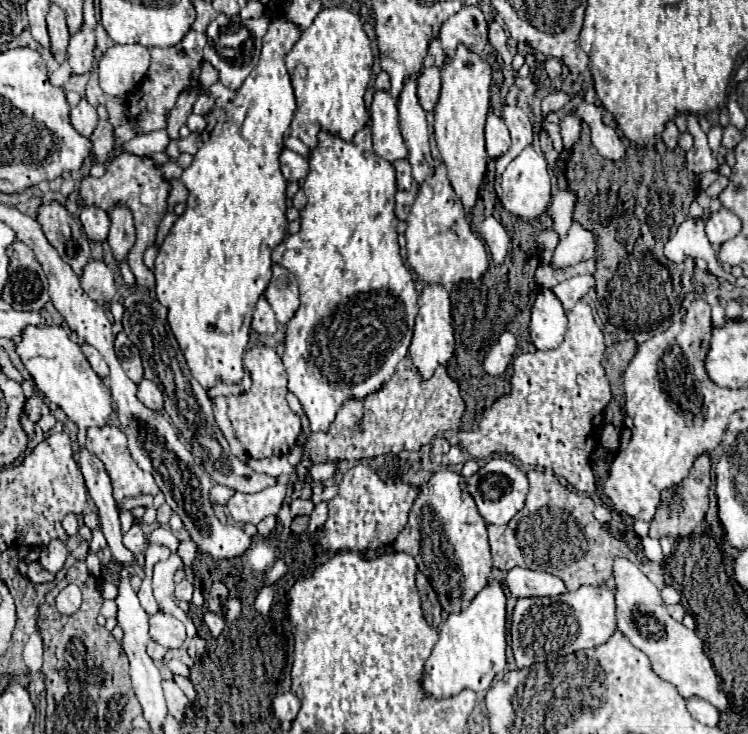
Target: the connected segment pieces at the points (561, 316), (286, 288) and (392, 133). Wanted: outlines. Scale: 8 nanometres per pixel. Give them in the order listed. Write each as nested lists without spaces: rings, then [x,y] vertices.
[[[552,290],[538,294],[532,306],[530,336],[538,350],[552,350],[562,344],[566,334],[566,312]]]
[[[274,264],[272,266],[272,280],[270,280],[264,296],[266,296],[268,304],[272,306],[276,320],[280,324],[286,324],[300,306],[296,276],[292,272],[288,272],[284,266]]]
[[[382,90],[374,92],[370,118],[372,118],[374,152],[388,162],[406,158],[408,150],[404,138],[400,136],[396,102],[388,92],[382,92]]]

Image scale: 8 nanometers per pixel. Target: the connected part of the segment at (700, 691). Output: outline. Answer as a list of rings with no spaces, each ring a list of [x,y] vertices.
[[[626,558],[614,560],[614,580],[616,580],[616,618],[618,630],[642,650],[650,660],[654,672],[674,684],[680,696],[702,696],[718,710],[730,710],[730,700],[720,688],[720,680],[712,668],[712,662],[704,654],[704,644],[696,636],[696,632],[688,630],[684,624],[676,622],[670,614],[666,604],[660,598],[658,588]]]

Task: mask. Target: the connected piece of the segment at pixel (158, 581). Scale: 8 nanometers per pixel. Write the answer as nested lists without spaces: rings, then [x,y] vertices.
[[[172,554],[168,560],[164,562],[156,562],[153,569],[152,591],[154,598],[163,612],[173,615],[181,620],[187,626],[186,634],[188,638],[192,638],[197,634],[196,627],[189,617],[188,613],[181,610],[174,599],[174,572],[182,566],[182,560]]]

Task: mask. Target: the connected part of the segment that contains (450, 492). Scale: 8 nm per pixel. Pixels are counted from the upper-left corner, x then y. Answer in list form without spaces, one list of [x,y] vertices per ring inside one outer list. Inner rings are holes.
[[[442,470],[420,486],[420,496],[410,510],[406,528],[394,542],[396,552],[408,552],[438,594],[444,612],[464,610],[476,592],[488,584],[492,556],[486,536],[486,522],[478,514],[472,496],[462,492],[464,478],[458,472]]]

